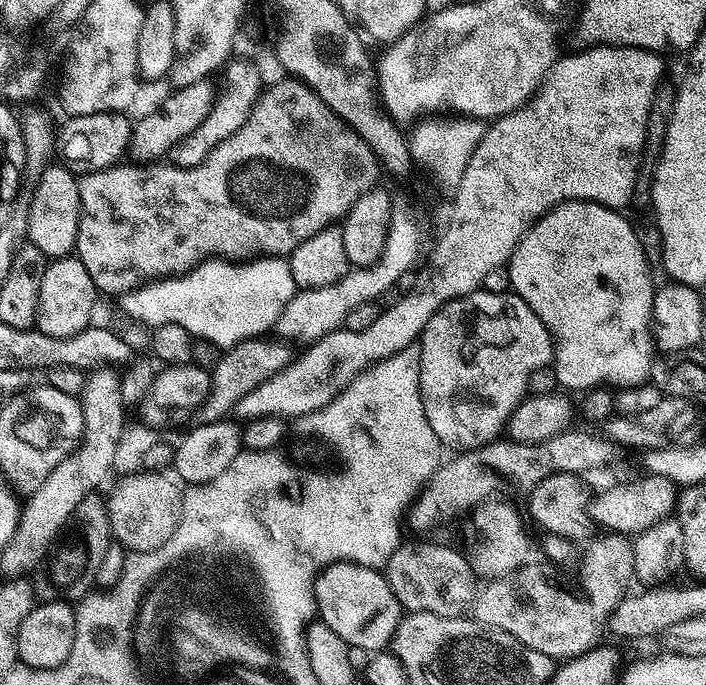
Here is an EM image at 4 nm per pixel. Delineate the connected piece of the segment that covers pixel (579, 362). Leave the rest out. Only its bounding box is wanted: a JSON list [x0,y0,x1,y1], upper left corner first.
[506,200,658,390]

